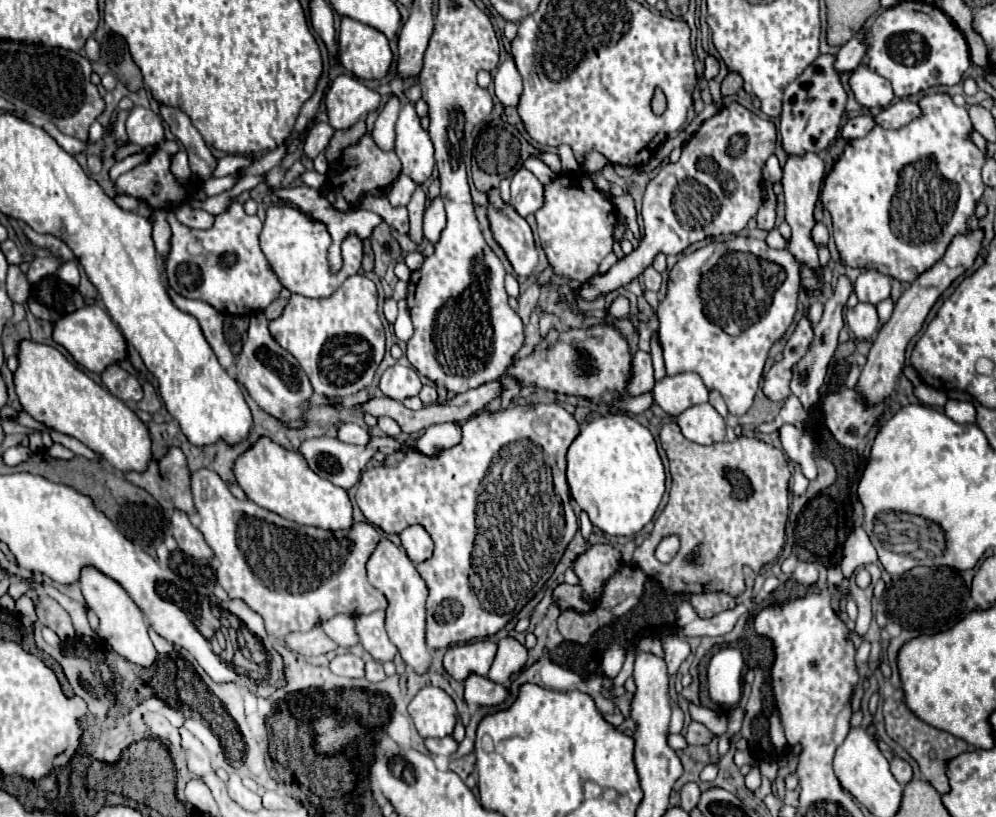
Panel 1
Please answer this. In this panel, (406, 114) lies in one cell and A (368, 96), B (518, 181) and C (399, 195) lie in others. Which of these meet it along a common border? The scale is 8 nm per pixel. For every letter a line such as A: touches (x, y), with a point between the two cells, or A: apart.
A: apart
B: apart
C: touches (409, 177)

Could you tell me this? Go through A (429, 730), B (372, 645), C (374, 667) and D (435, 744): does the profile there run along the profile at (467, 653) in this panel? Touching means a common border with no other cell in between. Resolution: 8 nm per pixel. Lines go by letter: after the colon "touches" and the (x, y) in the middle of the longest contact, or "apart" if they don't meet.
A: apart
B: apart
C: apart
D: apart

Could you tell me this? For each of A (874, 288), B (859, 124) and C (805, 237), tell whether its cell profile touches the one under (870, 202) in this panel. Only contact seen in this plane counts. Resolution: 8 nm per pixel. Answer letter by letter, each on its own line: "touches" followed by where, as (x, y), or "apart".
A: touches (877, 271)
B: touches (863, 136)
C: touches (821, 187)

